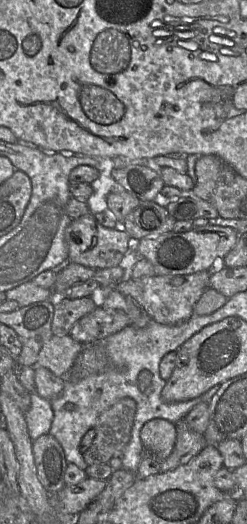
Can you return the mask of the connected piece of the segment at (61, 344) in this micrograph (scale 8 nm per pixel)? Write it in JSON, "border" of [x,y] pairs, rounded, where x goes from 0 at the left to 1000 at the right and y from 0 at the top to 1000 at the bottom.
{"border":[[[279,639],[211,641],[162,668],[146,697],[202,706],[231,719],[263,721],[336,662]]]}

